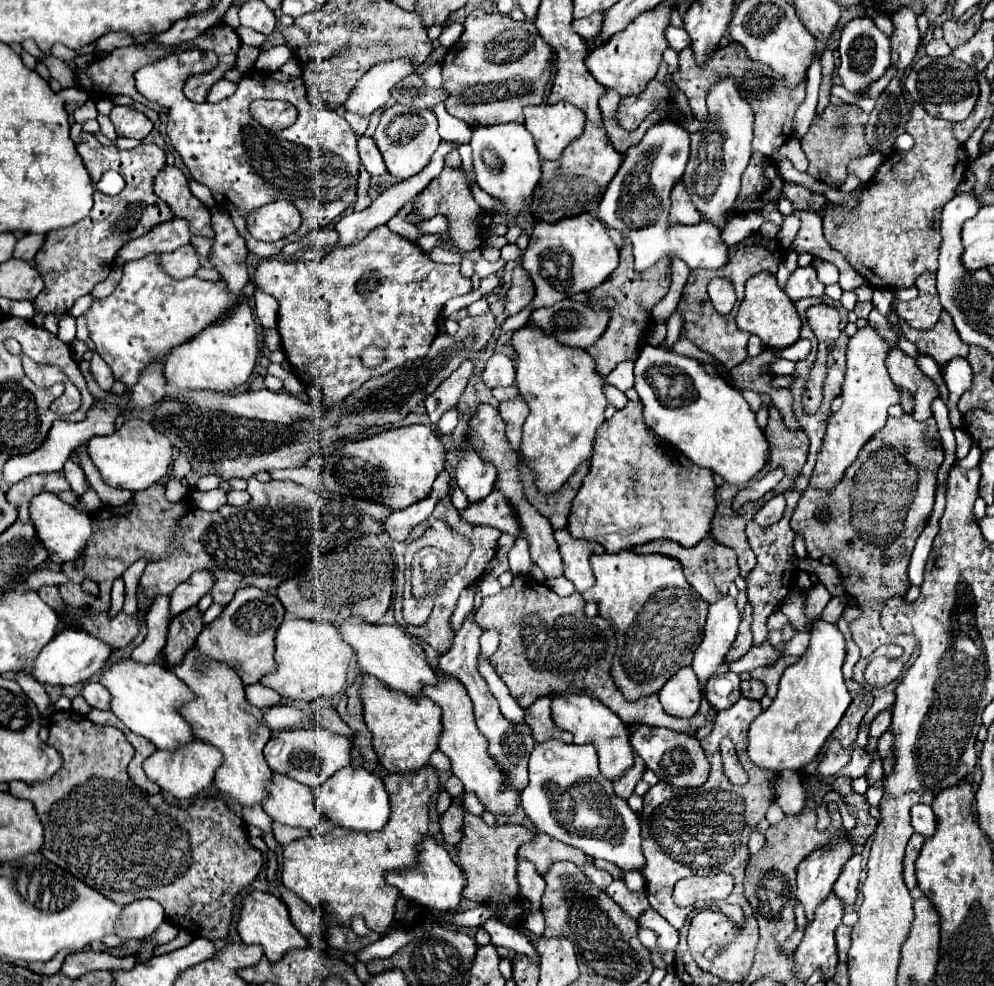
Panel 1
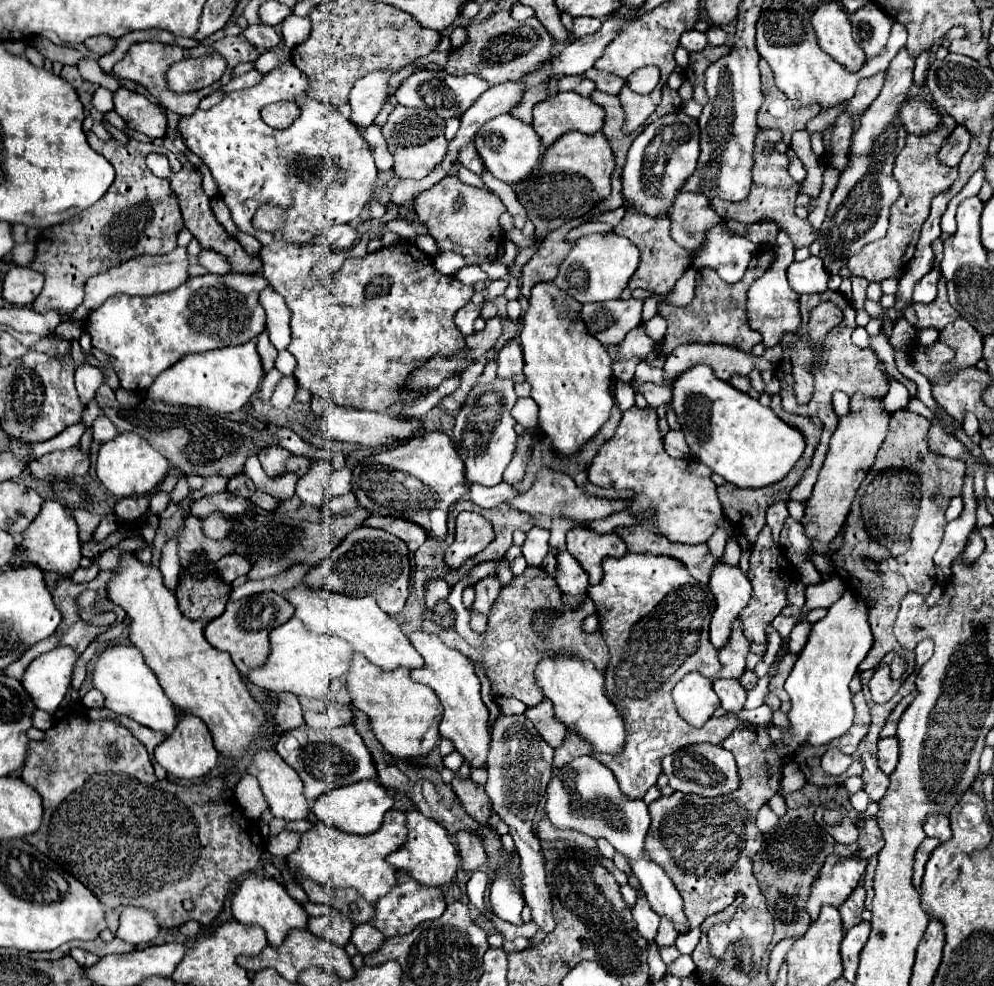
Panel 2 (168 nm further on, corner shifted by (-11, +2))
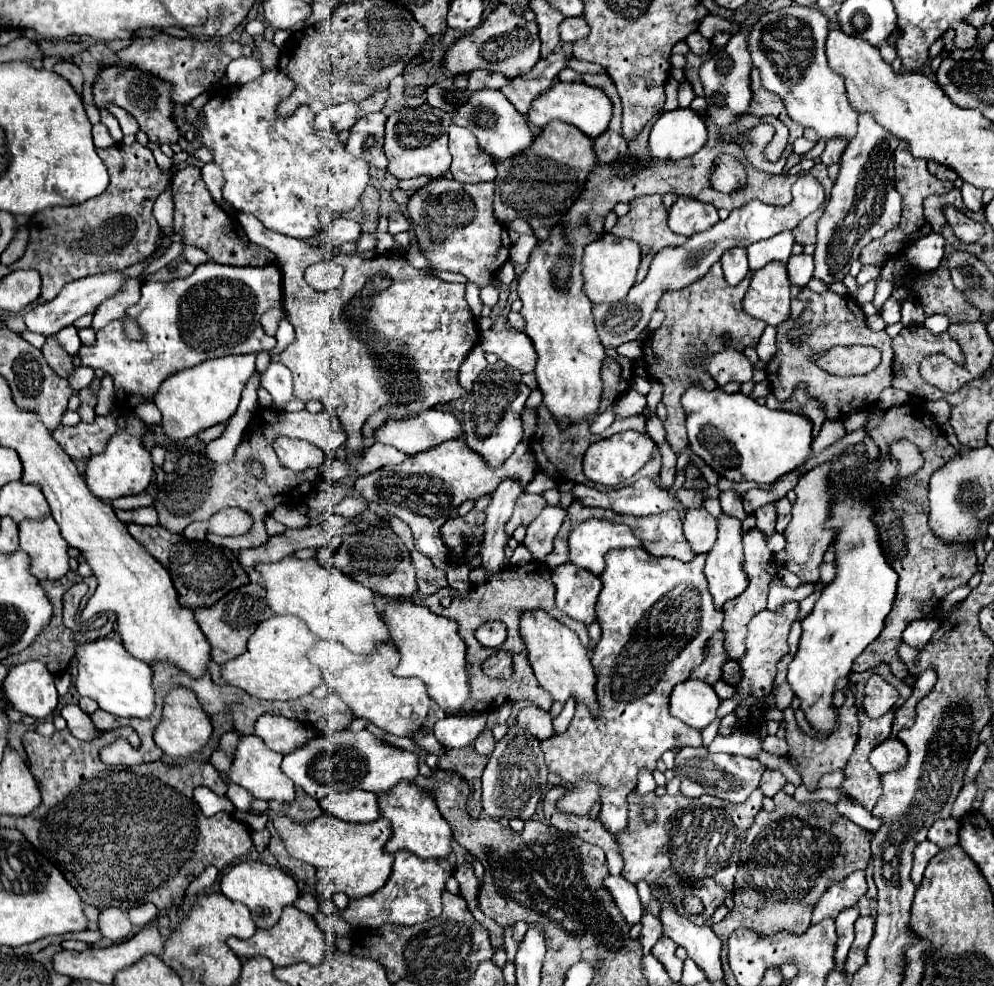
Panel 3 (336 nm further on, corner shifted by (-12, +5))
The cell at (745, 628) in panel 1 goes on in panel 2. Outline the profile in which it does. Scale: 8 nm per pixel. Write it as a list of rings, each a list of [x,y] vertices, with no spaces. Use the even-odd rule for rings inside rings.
[[[733,621],[731,625],[731,637],[725,643],[725,647],[719,649],[719,679],[737,679],[745,671],[745,657],[749,651],[749,641],[745,641],[745,635],[741,633],[741,621]]]

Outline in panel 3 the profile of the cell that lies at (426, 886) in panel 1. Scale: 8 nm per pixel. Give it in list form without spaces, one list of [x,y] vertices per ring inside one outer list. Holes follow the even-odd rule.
[[[402,780],[388,794],[380,794],[378,802],[380,814],[392,822],[392,838],[386,844],[388,854],[396,854],[398,850],[410,850],[424,860],[440,860],[452,854],[452,828],[440,816],[434,798],[422,792],[422,788],[410,784],[408,780]]]

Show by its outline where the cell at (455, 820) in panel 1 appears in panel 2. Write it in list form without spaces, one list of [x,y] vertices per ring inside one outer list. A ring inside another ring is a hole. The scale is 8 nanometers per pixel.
[[[459,831],[457,833],[457,849],[459,849],[459,855],[461,855],[461,869],[463,871],[477,871],[485,865],[485,851],[483,851],[483,845],[481,841],[475,837],[475,833],[471,831]]]

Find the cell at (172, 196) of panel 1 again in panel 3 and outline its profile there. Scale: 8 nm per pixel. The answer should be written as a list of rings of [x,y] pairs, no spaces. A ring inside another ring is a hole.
[[[186,166],[178,170],[172,178],[172,196],[174,196],[174,230],[182,234],[184,244],[202,248],[210,260],[218,264],[228,266],[266,266],[274,262],[274,254],[270,250],[248,244],[246,234],[242,234],[242,228],[238,222],[232,220],[230,214],[226,214],[210,196],[202,176],[200,168]]]

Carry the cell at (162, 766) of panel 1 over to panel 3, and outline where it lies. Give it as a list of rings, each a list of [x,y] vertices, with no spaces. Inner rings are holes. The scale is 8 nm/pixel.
[[[174,688],[164,702],[164,712],[162,712],[162,722],[154,732],[154,742],[162,748],[164,754],[176,758],[190,758],[196,752],[200,752],[212,736],[212,724],[202,706],[198,704],[196,696],[186,690],[186,688]]]

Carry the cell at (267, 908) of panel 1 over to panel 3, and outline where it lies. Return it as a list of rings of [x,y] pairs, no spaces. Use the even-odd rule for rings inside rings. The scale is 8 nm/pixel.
[[[252,860],[238,864],[230,872],[226,872],[220,880],[220,886],[222,886],[222,894],[226,898],[230,898],[234,902],[242,902],[244,906],[248,906],[256,926],[262,928],[262,930],[276,926],[282,910],[286,906],[290,906],[292,902],[296,902],[298,896],[300,896],[298,884],[290,874],[286,874],[280,868],[274,868],[274,866],[268,866],[268,864],[262,864],[262,862],[252,862]]]

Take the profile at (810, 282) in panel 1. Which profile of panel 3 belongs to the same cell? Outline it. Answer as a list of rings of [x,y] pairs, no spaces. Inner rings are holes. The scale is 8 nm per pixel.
[[[800,254],[800,256],[790,256],[788,264],[788,278],[794,286],[804,288],[808,284],[808,280],[812,278],[814,272],[814,258],[808,254]]]

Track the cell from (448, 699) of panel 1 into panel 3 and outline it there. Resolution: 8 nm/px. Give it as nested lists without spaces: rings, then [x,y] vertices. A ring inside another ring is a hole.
[[[390,600],[384,610],[384,622],[402,656],[394,674],[400,678],[420,678],[428,688],[428,696],[442,706],[446,714],[464,714],[464,704],[470,696],[470,676],[466,670],[466,644],[456,634],[456,622],[434,614],[424,606],[416,606],[410,600]]]

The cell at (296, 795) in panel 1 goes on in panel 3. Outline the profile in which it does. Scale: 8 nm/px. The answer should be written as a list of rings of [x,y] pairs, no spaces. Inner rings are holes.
[[[242,736],[238,746],[236,746],[236,756],[234,756],[234,766],[228,774],[228,778],[242,788],[250,790],[254,798],[264,798],[264,800],[278,800],[278,802],[294,802],[296,800],[296,790],[294,782],[280,770],[282,756],[278,752],[272,752],[264,746],[264,742],[258,736]]]

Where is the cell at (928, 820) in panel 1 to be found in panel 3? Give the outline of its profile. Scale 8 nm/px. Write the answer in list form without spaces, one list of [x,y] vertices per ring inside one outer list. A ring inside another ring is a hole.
[[[944,818],[932,824],[932,828],[928,830],[928,840],[938,844],[940,848],[950,848],[958,842],[958,832],[960,824],[954,818]]]

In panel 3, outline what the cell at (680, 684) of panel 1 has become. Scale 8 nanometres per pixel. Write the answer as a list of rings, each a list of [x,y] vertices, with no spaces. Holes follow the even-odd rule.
[[[688,678],[674,686],[670,696],[670,712],[692,728],[706,728],[714,718],[720,706],[720,698],[714,688],[702,680]]]

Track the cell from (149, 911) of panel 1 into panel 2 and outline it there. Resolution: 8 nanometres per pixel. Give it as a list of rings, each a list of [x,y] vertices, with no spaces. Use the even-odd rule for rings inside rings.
[[[123,907],[121,923],[115,937],[131,945],[143,945],[155,939],[157,933],[159,933],[159,925],[153,919],[153,913],[139,907]]]

